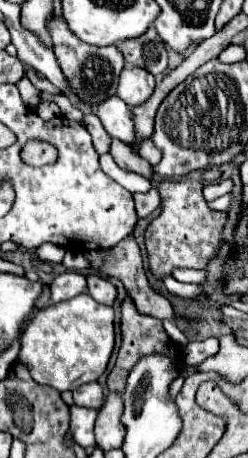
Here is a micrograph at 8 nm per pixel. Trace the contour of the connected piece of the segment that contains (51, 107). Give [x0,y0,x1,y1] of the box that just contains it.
[36,101,60,121]

